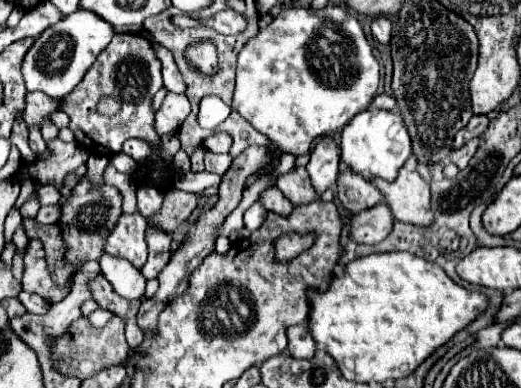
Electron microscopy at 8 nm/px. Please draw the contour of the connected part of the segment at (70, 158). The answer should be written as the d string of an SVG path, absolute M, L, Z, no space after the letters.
M56 138L48 142L48 150L50 150L50 156L46 160L30 164L30 176L36 176L42 184L54 182L60 186L68 172L76 170L88 160L88 150L84 150L76 142L66 144L60 138Z

